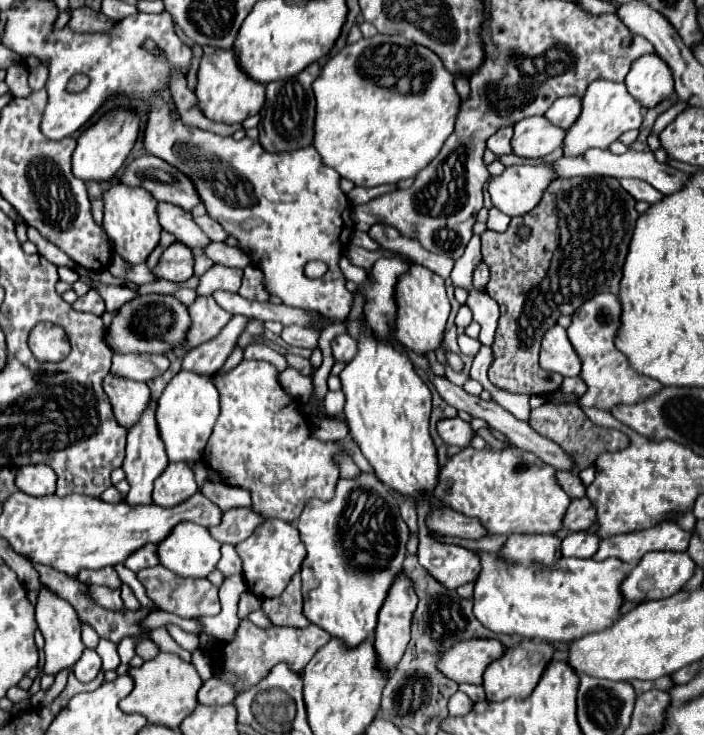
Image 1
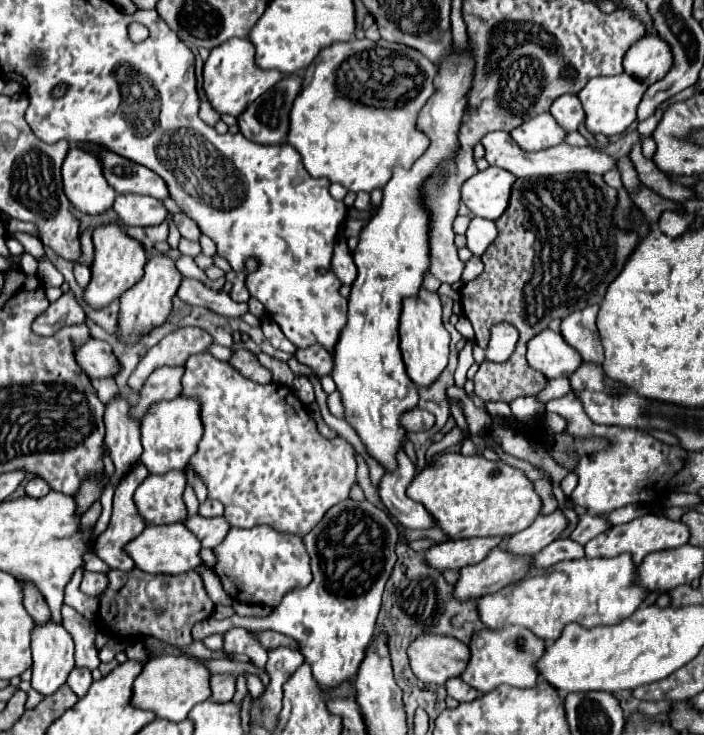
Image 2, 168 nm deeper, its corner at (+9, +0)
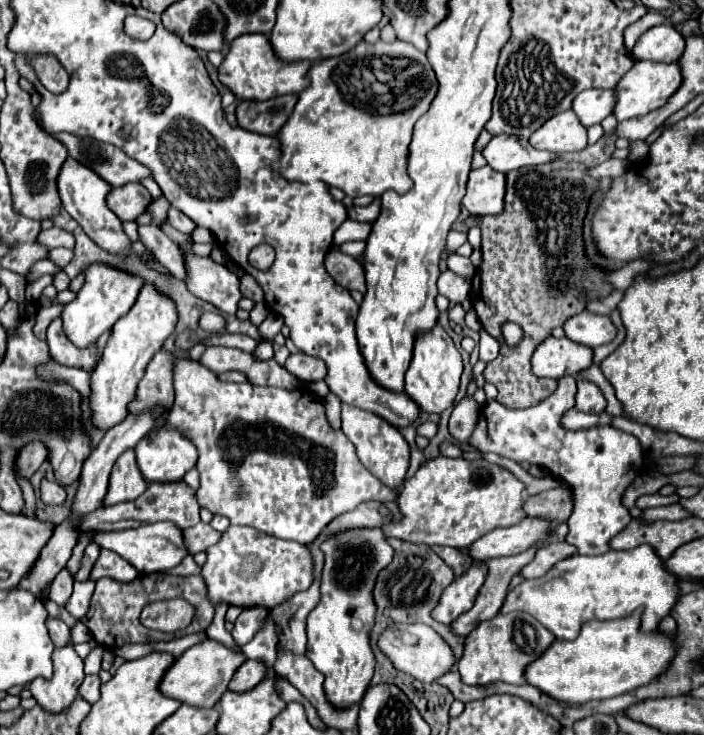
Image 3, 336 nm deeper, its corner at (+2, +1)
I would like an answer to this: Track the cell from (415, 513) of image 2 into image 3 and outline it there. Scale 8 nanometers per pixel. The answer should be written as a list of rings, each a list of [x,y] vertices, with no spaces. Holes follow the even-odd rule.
[[[341,404],[341,420],[343,420],[341,430],[355,444],[357,456],[363,462],[363,466],[375,478],[379,478],[385,486],[399,492],[405,482],[405,474],[409,470],[409,458],[411,458],[411,450],[409,450],[409,444],[403,438],[403,434],[395,426],[385,422],[383,418],[377,418],[371,412],[365,412],[365,410],[361,410],[357,406],[349,406],[349,404]]]

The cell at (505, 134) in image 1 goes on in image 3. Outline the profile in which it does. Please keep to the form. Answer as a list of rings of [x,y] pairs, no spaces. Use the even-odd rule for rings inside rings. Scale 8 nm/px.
[[[507,134],[493,136],[493,140],[485,146],[483,156],[487,164],[499,172],[519,170],[523,166],[537,166],[559,160],[557,154],[547,150],[537,150],[529,146],[529,142],[523,142],[521,138],[513,138]]]

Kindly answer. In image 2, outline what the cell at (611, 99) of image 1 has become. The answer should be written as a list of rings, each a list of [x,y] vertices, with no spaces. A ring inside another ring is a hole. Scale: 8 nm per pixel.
[[[628,73],[622,75],[612,75],[612,77],[594,77],[590,83],[578,93],[584,111],[586,111],[586,121],[584,125],[590,129],[590,133],[602,133],[606,137],[610,135],[620,135],[624,133],[636,119],[636,107],[646,93],[648,85]]]

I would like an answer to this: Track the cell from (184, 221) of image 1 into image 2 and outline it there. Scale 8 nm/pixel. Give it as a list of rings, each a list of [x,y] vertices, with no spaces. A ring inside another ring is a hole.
[[[138,193],[116,195],[112,209],[118,213],[122,223],[140,225],[140,227],[158,225],[168,215],[168,211],[158,199],[148,197],[148,195],[138,195]]]

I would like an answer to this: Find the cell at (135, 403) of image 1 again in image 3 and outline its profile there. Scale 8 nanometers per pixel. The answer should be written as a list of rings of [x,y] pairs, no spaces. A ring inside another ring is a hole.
[[[133,448],[125,450],[113,466],[111,478],[109,478],[109,490],[105,496],[105,506],[113,506],[119,502],[133,500],[141,496],[147,488],[145,478],[141,478],[141,470],[137,470]]]

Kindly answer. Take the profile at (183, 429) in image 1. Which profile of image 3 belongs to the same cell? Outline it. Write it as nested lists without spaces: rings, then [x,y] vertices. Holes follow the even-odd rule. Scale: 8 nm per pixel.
[[[161,426],[159,430],[145,436],[135,446],[135,454],[137,454],[137,464],[141,468],[141,474],[147,482],[181,480],[187,470],[195,468],[195,462],[197,462],[197,448],[193,446],[193,442],[181,430],[177,430],[173,426]]]

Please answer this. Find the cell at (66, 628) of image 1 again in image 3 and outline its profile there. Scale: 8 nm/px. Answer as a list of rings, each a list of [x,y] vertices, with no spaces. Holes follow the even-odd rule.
[[[73,644],[53,650],[53,676],[49,680],[35,678],[29,684],[33,698],[49,712],[57,714],[65,710],[77,696],[77,688],[83,682],[83,660],[75,652]]]

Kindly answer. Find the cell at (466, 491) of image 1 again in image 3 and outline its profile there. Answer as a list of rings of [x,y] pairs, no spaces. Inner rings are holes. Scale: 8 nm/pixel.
[[[437,456],[427,460],[413,478],[403,482],[399,508],[403,520],[383,526],[385,536],[395,536],[415,544],[443,544],[467,548],[477,538],[499,526],[513,526],[527,518],[523,510],[525,484],[509,470],[487,460],[469,462],[463,458]]]

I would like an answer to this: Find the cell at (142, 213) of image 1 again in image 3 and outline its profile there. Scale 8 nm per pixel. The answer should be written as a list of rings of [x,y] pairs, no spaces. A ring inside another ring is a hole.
[[[93,262],[87,268],[85,274],[85,284],[77,292],[77,298],[69,304],[65,304],[61,320],[63,320],[63,330],[67,338],[79,346],[85,348],[91,342],[95,342],[103,332],[111,330],[113,324],[133,306],[139,290],[143,288],[143,278],[139,274],[131,274],[125,270],[119,270],[115,266],[103,264],[103,262]]]

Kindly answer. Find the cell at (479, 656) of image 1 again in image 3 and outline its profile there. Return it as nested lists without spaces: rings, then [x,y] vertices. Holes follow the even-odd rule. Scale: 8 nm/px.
[[[395,624],[387,628],[379,638],[379,648],[387,658],[391,658],[395,668],[421,682],[435,682],[435,678],[449,672],[457,664],[451,646],[431,626],[425,624]]]

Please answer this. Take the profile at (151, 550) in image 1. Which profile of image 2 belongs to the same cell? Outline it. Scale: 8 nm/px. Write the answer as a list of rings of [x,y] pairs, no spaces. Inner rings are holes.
[[[138,463],[138,471],[126,479],[126,483],[120,483],[114,493],[114,511],[108,529],[98,537],[94,551],[96,555],[110,567],[110,569],[120,569],[120,571],[130,571],[134,569],[134,561],[122,551],[122,547],[138,535],[146,525],[138,519],[138,511],[134,511],[132,495],[136,487],[148,477],[146,469],[142,463]]]

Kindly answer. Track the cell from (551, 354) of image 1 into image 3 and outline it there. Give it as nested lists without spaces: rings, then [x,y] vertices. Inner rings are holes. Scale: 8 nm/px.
[[[545,338],[533,358],[531,366],[537,376],[559,380],[565,374],[575,374],[589,368],[593,362],[593,350],[589,346],[577,344],[569,338]]]

